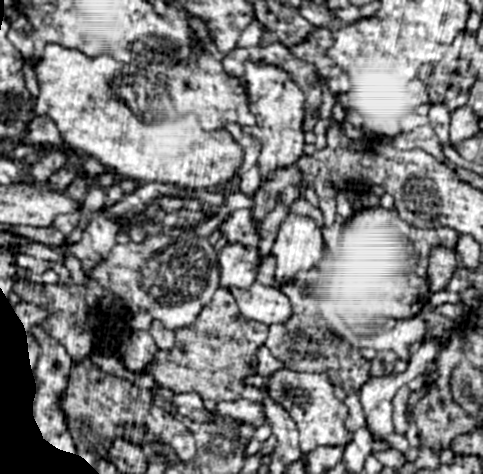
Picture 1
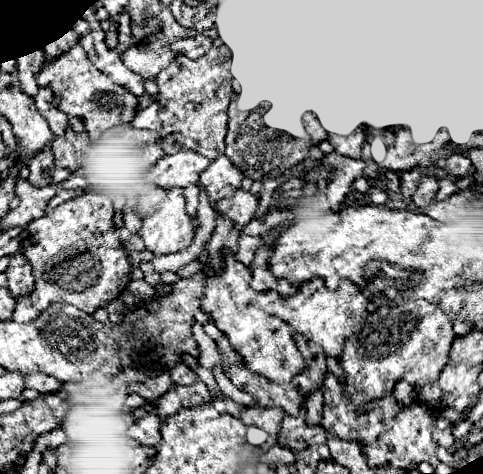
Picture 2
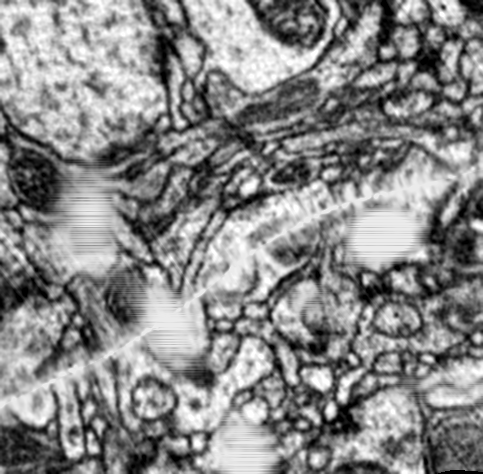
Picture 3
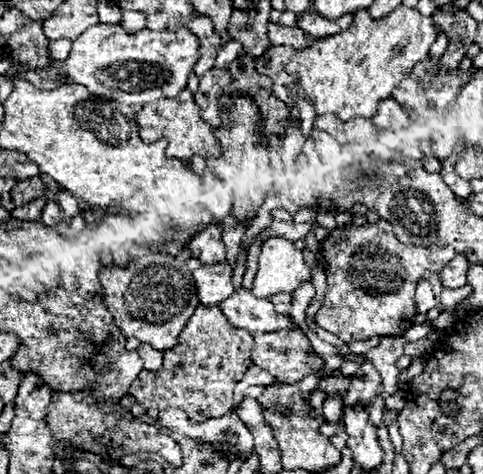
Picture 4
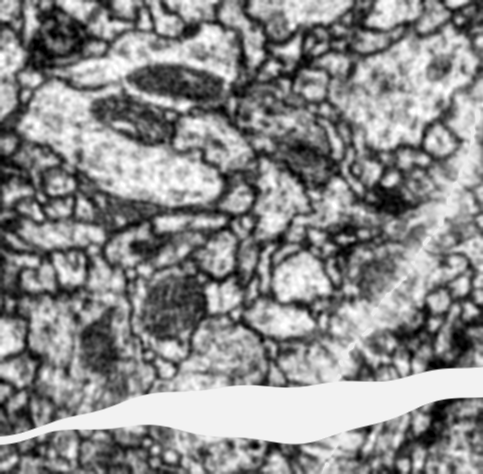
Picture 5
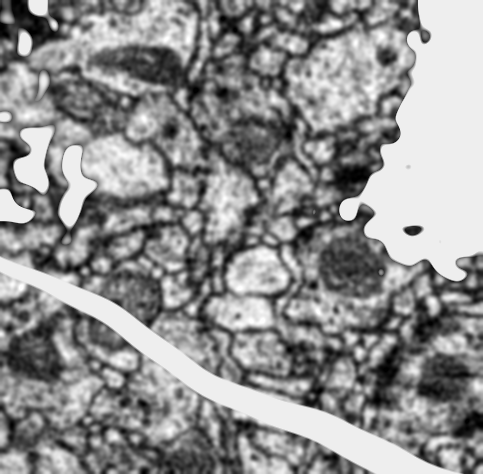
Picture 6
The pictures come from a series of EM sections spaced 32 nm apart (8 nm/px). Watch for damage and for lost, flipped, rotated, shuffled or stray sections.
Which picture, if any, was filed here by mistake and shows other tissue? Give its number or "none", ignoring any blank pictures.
3

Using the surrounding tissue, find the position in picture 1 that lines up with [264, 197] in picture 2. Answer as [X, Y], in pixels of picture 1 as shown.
[211, 223]

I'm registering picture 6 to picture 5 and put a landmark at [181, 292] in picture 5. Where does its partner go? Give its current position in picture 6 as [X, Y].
[138, 285]

